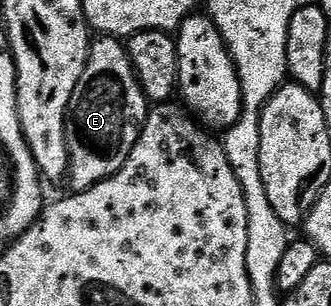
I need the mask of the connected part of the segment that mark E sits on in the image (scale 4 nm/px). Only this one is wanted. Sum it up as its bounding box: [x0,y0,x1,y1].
[66,37,148,191]

